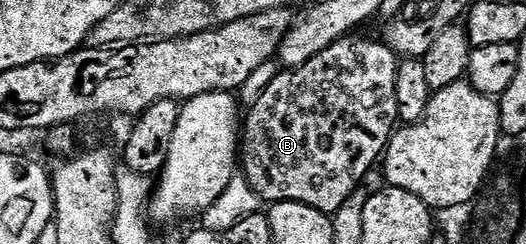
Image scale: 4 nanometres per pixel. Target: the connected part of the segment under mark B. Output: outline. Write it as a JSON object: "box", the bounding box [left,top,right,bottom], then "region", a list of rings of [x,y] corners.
{"box":[239,36,399,216],"region":[[[346,36],[344,38],[339,39],[337,42],[333,42],[324,50],[323,52],[319,52],[316,56],[314,56],[311,60],[307,60],[301,66],[296,68],[286,69],[284,72],[278,72],[275,76],[275,80],[271,80],[271,84],[267,84],[267,88],[258,98],[256,98],[253,103],[248,107],[247,113],[243,118],[243,129],[239,134],[239,166],[243,171],[243,176],[248,182],[251,184],[251,188],[256,194],[261,198],[262,203],[272,204],[275,202],[298,202],[299,204],[307,204],[311,208],[315,208],[319,212],[323,212],[324,214],[332,216],[333,213],[339,208],[343,208],[343,200],[347,200],[347,196],[351,196],[353,193],[359,189],[362,185],[361,182],[365,177],[369,174],[369,169],[372,168],[373,165],[378,165],[379,159],[384,155],[386,146],[389,145],[389,140],[393,136],[393,131],[398,129],[399,119],[397,117],[397,97],[395,96],[395,76],[397,75],[397,63],[399,61],[398,55],[394,54],[392,48],[389,47],[389,43],[384,40],[378,40],[376,42],[373,38],[353,38],[357,36]]]}

